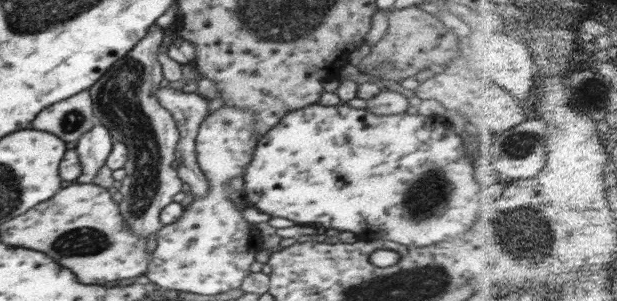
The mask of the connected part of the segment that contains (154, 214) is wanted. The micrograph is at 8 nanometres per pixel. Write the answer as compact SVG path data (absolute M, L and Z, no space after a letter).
M154 23L144 38L135 44L133 50L129 50L126 56L114 62L113 66L91 88L88 88L92 98L93 114L99 119L100 124L107 128L109 134L112 134L114 142L123 143L128 150L128 159L124 166L127 175L121 181L121 188L119 188L123 199L118 205L124 222L134 231L135 236L155 234L164 226L160 221L161 211L173 202L173 196L183 191L182 186L185 184L179 178L177 169L171 167L180 132L172 114L161 106L156 97L156 92L160 88L159 82L163 80L161 64L157 59L157 51L159 51L163 38L163 28Z

